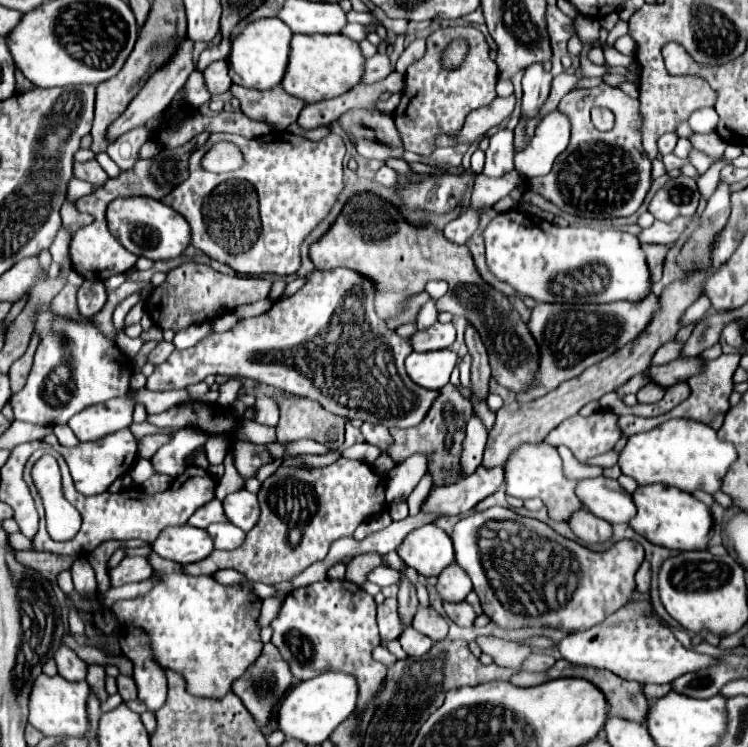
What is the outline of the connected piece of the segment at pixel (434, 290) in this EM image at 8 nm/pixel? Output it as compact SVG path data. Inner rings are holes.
M429 281L427 287L425 287L425 291L427 291L431 297L439 299L439 297L443 297L443 295L447 293L447 283L445 283L445 281Z

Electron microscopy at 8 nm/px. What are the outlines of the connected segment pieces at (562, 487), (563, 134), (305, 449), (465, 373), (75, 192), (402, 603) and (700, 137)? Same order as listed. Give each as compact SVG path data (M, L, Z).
M545 441L541 443L521 443L515 447L509 455L509 459L503 465L505 469L505 489L507 495L521 497L521 499L531 499L539 497L553 519L563 519L567 521L573 511L581 507L581 501L575 495L575 481L565 479L563 469L561 469L561 457L557 455L557 449Z
M553 111L539 123L533 141L521 153L515 153L515 169L521 169L523 175L545 175L567 145L569 119L559 111Z
M299 439L299 441L293 441L291 445L287 445L287 451L289 453L295 453L295 455L301 455L301 453L313 453L313 455L323 455L327 451L325 445L313 441L313 439Z
M463 355L461 361L459 361L459 373L461 373L461 385L471 389L471 383L469 383L469 369L471 369L471 357L469 355Z
M71 179L69 181L69 193L67 193L67 199L71 199L71 201L75 201L75 199L79 199L81 195L87 195L87 193L91 193L95 187L93 185L89 185L87 181L81 181L81 179Z
M399 571L401 579L399 579L399 613L401 613L401 619L405 625L411 623L417 607L419 607L419 601L417 601L417 593L415 593L415 585L411 585L411 581L405 577L403 571Z
M691 133L687 139L691 141L693 147L697 147L697 149L701 149L703 153L713 155L713 157L723 155L723 151L725 151L725 147L727 147L727 143L725 143L717 133L705 133L705 135L703 135L703 133Z

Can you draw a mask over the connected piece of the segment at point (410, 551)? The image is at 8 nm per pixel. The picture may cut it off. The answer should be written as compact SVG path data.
M425 525L411 531L403 539L397 553L409 567L425 577L439 575L449 563L455 561L451 537L437 525Z

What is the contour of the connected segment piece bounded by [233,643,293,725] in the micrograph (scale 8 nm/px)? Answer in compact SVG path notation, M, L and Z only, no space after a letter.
M265 643L257 663L253 663L253 667L249 667L249 671L241 679L237 679L237 683L233 683L233 693L243 701L243 705L259 725L267 725L271 713L281 703L291 683L293 683L293 675L289 671L289 665L285 663L285 659L281 657L281 653L273 643Z

